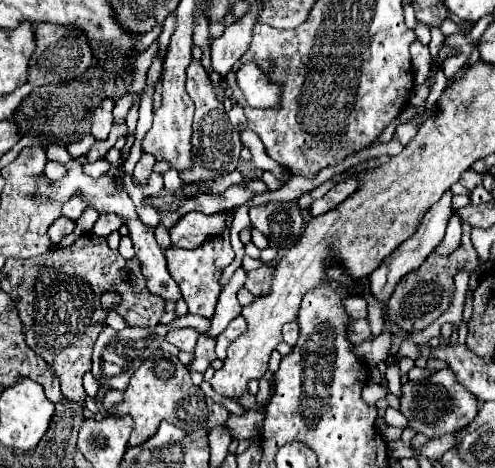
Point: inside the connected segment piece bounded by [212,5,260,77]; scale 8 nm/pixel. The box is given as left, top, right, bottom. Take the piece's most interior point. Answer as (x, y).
(227, 49)

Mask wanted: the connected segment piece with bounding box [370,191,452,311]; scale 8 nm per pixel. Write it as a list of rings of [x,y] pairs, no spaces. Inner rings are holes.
[[[446,191],[438,203],[434,203],[434,207],[424,215],[416,235],[412,235],[408,241],[404,241],[388,259],[384,259],[384,263],[370,275],[370,291],[372,291],[372,297],[378,297],[380,305],[382,305],[382,311],[384,311],[384,303],[388,301],[388,295],[392,295],[392,291],[396,289],[396,283],[408,273],[408,271],[414,271],[416,267],[420,267],[420,263],[438,247],[438,243],[444,239],[444,231],[446,231],[446,225],[448,225],[448,219],[452,215],[452,193]]]

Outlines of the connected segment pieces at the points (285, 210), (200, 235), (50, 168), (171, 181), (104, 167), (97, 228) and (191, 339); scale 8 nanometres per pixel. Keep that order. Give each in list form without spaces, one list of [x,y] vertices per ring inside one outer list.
[[[296,201],[288,203],[266,203],[250,209],[252,227],[256,227],[274,247],[284,253],[290,249],[302,235],[304,217]]]
[[[198,211],[186,213],[170,229],[172,245],[180,247],[180,249],[200,247],[200,243],[204,243],[204,239],[208,239],[208,235],[220,235],[220,231],[224,231],[226,221],[228,221],[228,213],[230,211],[220,211],[214,215],[204,215]]]
[[[47,162],[44,174],[51,180],[56,180],[66,174],[65,165],[58,162]]]
[[[170,169],[163,174],[164,178],[164,189],[166,191],[170,191],[172,195],[176,193],[176,191],[180,191],[180,187],[184,187],[184,181],[180,179],[180,175],[174,171],[174,169]]]
[[[102,158],[94,163],[86,162],[83,164],[84,172],[93,178],[98,178],[105,174],[110,167],[111,164],[105,158]]]
[[[104,213],[100,215],[100,219],[94,223],[90,235],[100,235],[100,237],[108,237],[112,231],[118,231],[118,227],[124,223],[122,217],[114,215],[114,213]]]
[[[186,327],[186,329],[172,329],[172,331],[166,333],[166,341],[176,345],[180,351],[190,351],[190,353],[194,351],[198,337],[200,337],[200,333],[196,329],[190,329],[190,327]]]

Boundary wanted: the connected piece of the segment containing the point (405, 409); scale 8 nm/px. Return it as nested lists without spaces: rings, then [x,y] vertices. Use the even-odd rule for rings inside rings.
[[[448,369],[436,371],[424,381],[408,381],[402,385],[402,391],[404,395],[400,399],[400,411],[408,417],[412,429],[428,435],[430,439],[442,437],[446,433],[456,433],[478,415],[476,395],[472,395],[462,383],[458,383],[456,375],[452,375],[452,371]]]

